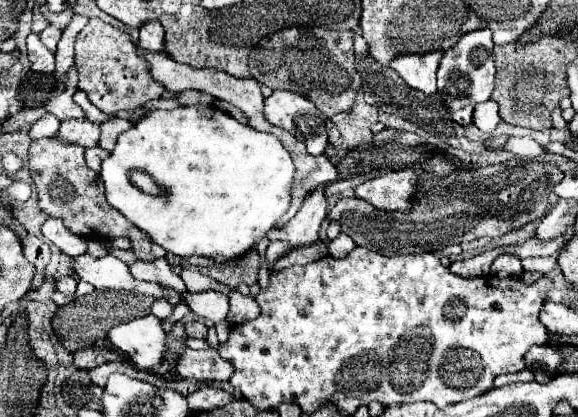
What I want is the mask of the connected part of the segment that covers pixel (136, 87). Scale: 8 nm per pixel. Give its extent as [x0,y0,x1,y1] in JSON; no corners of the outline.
[75,18,163,114]

